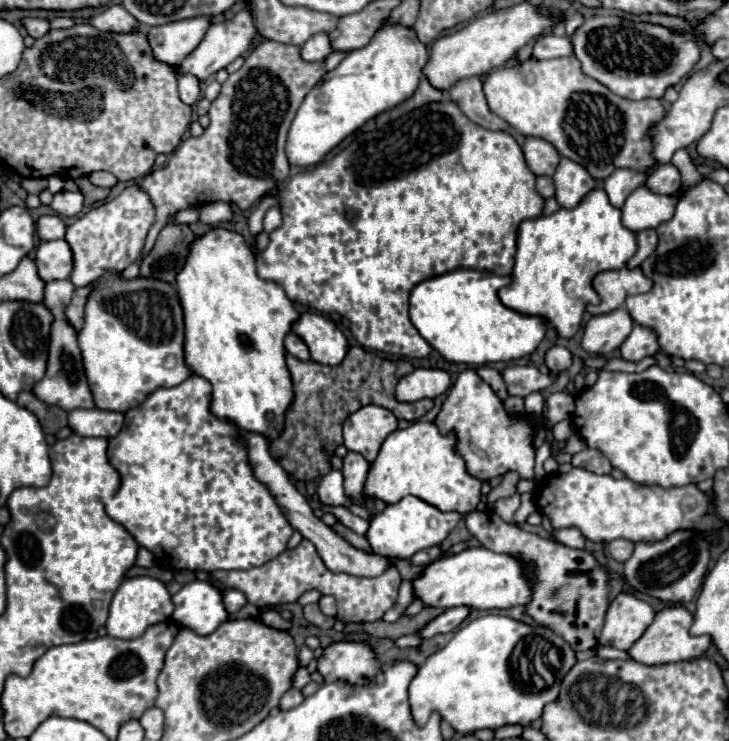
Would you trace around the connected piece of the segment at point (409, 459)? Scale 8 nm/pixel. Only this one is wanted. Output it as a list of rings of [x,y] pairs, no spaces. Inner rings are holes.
[[[418,420],[404,430],[394,430],[370,464],[362,494],[386,504],[396,504],[404,496],[418,496],[442,512],[472,512],[480,502],[482,484],[466,472],[466,464],[454,452],[454,444],[456,438],[452,434],[442,436],[432,422]]]

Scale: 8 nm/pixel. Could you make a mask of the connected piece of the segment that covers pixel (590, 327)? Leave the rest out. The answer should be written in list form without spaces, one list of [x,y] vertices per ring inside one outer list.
[[[616,308],[614,312],[592,316],[584,328],[582,348],[588,354],[608,356],[626,340],[626,336],[632,332],[632,326],[634,322],[624,308]]]

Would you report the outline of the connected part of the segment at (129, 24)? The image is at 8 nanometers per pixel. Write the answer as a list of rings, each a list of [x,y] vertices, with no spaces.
[[[108,6],[106,10],[102,10],[100,14],[90,18],[92,26],[102,30],[102,32],[138,32],[140,24],[138,20],[134,20],[134,16],[130,16],[130,12],[126,12],[122,6]]]

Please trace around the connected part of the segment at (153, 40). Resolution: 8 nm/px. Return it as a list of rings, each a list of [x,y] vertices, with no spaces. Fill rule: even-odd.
[[[198,16],[190,20],[178,20],[164,26],[146,28],[154,58],[168,66],[178,66],[200,44],[210,22],[212,20],[208,16]]]

